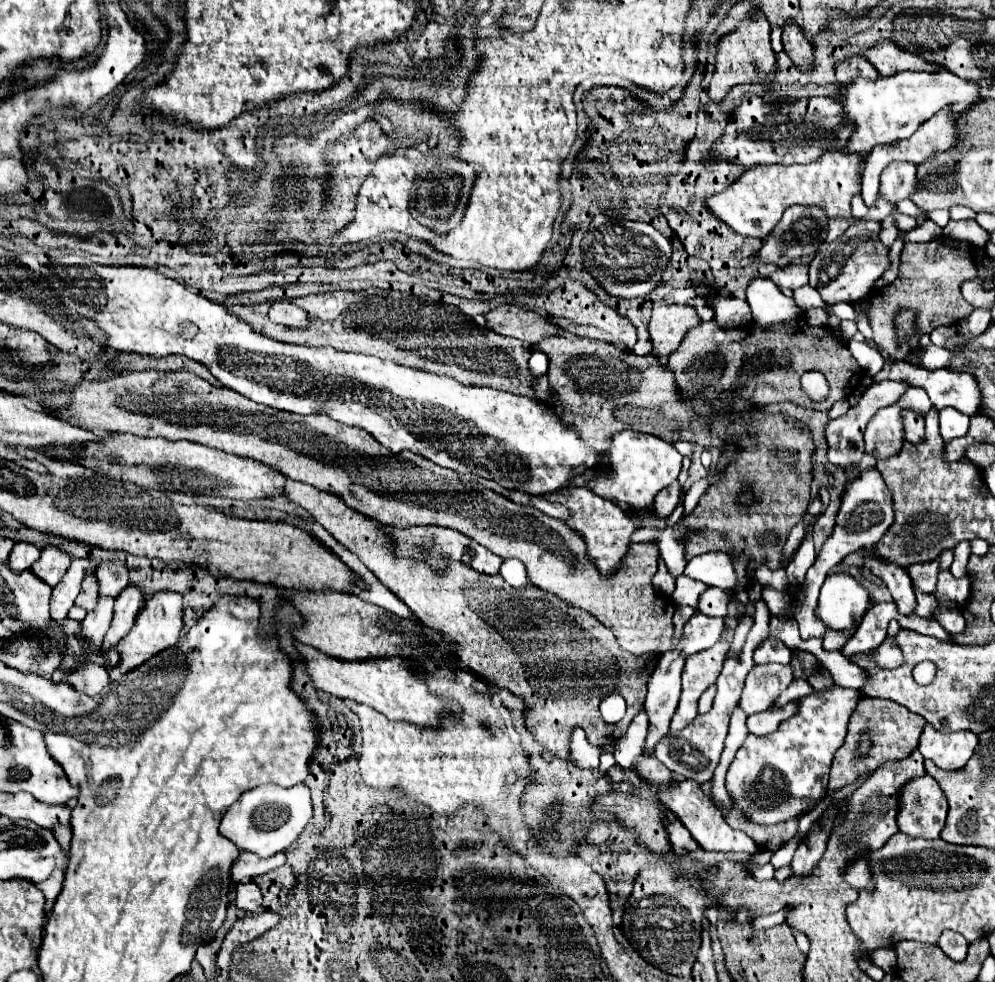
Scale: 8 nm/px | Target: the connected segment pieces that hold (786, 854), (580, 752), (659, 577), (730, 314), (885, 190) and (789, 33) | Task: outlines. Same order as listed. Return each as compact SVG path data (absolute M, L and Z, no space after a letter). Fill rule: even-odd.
M804 834L804 836L800 836L800 838L792 838L792 840L788 840L788 842L786 842L786 846L784 846L784 848L780 848L780 850L772 856L770 864L772 864L774 868L780 868L780 866L790 864L792 854L794 854L794 850L796 850L796 844L800 844L800 840L804 840L804 838L806 838L806 834Z
M578 728L578 730L572 732L572 738L570 738L570 750L572 750L572 758L570 758L572 764L576 764L578 768L596 768L596 766L598 766L600 754L602 754L604 750L614 753L614 746L590 746L588 740L586 740L584 730ZM596 750L600 750L600 752L596 752Z
M658 558L658 572L654 574L652 584L654 584L656 592L662 594L662 596L668 596L668 598L670 598L672 592L674 592L674 578L672 578L672 574L668 572L668 568L666 568L666 564L664 564L662 558Z
M716 290L710 292L708 300L712 302L714 312L716 312L714 318L718 320L718 324L722 324L722 328L738 328L752 320L750 310L746 308L746 300L738 300L734 296L722 298Z
M910 162L888 164L880 178L880 192L890 202L909 198L918 190L916 171L917 166Z
M794 24L786 26L782 34L782 44L784 44L784 52L790 56L790 60L800 72L810 72L814 68L814 54L812 54L814 50L798 26Z

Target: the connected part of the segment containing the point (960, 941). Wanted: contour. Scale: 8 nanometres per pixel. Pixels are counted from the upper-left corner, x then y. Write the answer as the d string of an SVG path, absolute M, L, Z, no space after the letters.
M944 932L942 938L940 938L940 942L938 942L938 946L942 948L942 952L946 956L950 956L956 962L960 962L962 958L966 958L968 942L962 936L958 936L956 932Z

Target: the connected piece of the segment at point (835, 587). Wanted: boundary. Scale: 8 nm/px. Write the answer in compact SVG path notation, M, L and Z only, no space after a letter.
M829 574L820 589L818 616L830 630L850 630L868 608L868 590L850 574Z

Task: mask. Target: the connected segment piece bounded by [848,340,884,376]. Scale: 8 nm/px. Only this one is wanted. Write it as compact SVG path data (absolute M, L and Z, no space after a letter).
M850 340L850 342L848 342L848 348L850 348L852 356L858 360L858 364L860 364L870 376L876 376L876 374L882 370L884 358L882 358L882 356L878 354L878 350L872 348L870 344Z

